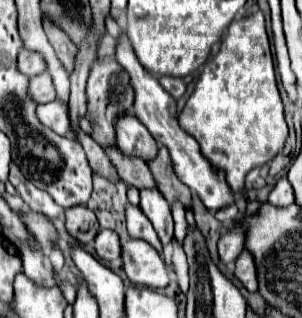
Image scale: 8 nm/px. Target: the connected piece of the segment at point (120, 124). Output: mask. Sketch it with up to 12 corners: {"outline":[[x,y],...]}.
{"outline":[[133,116],[117,120],[117,148],[145,162],[157,142]]}

